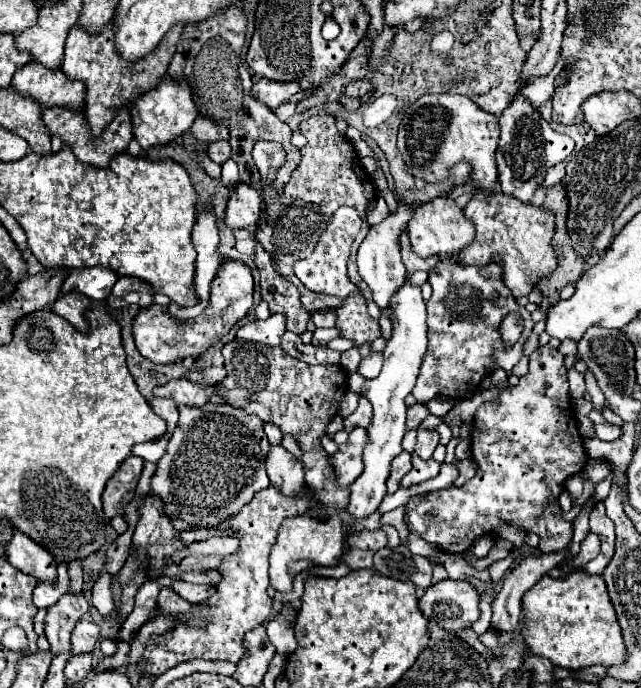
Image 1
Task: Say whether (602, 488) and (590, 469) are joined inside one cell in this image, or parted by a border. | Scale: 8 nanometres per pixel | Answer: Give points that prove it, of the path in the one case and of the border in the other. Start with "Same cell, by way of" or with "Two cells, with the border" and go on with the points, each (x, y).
Two cells, with the border (595, 487), (597, 487), (597, 485), (600, 482), (603, 482), (603, 480), (605, 480), (611, 474), (612, 463)

